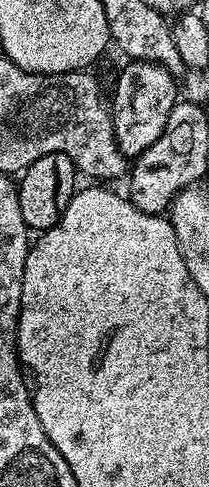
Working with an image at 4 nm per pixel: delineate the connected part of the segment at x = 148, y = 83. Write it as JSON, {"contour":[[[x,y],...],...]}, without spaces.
{"contour":[[[135,60],[127,65],[114,84],[112,115],[118,148],[127,158],[136,158],[144,154],[144,150],[148,150],[148,146],[152,146],[160,134],[164,134],[164,126],[168,126],[168,114],[172,106],[178,103],[180,93],[174,85],[177,84],[176,77],[164,66],[147,60]]]}

